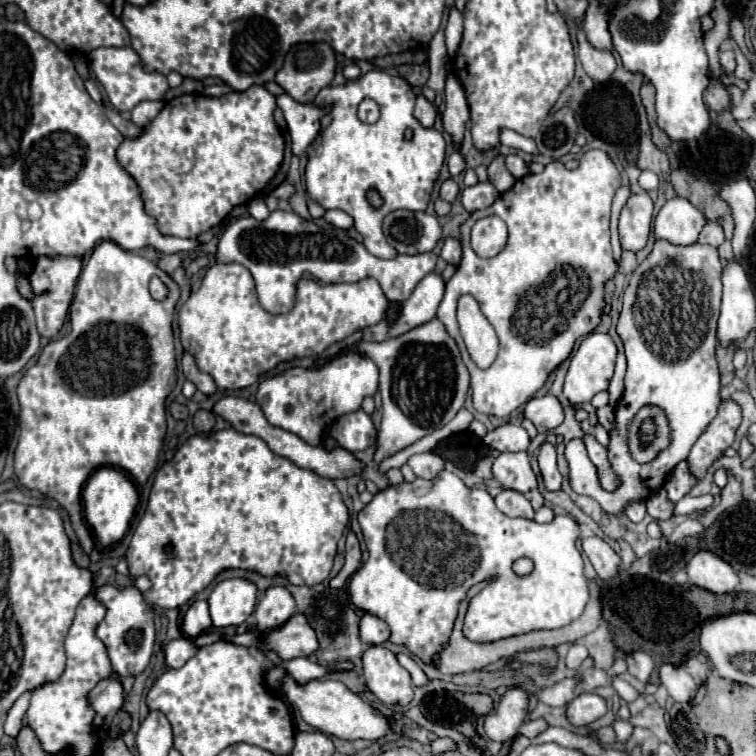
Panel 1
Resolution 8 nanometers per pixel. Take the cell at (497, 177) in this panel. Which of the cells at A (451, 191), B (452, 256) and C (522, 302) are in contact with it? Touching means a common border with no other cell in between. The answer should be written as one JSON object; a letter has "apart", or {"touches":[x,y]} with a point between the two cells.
{"A":"apart","B":"apart","C":{"touches":[508,188]}}

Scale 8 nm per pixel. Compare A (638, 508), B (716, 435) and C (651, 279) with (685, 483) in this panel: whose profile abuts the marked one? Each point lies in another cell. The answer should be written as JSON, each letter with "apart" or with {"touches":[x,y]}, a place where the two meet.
{"A":"apart","B":{"touches":[690,472]},"C":{"touches":[671,471]}}

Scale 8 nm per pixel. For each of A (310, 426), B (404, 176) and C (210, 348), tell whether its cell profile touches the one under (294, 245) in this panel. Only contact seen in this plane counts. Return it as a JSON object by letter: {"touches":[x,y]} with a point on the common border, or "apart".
{"A":"apart","B":{"touches":[375,255]},"C":{"touches":[297,285]}}

